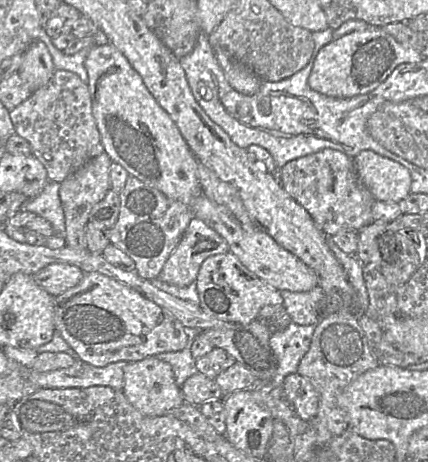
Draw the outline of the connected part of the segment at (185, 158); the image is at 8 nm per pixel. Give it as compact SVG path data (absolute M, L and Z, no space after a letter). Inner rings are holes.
M110 42L93 46L85 67L92 113L101 135L103 151L131 176L151 185L167 197L191 205L199 193L198 160L179 128L146 87L125 55Z

